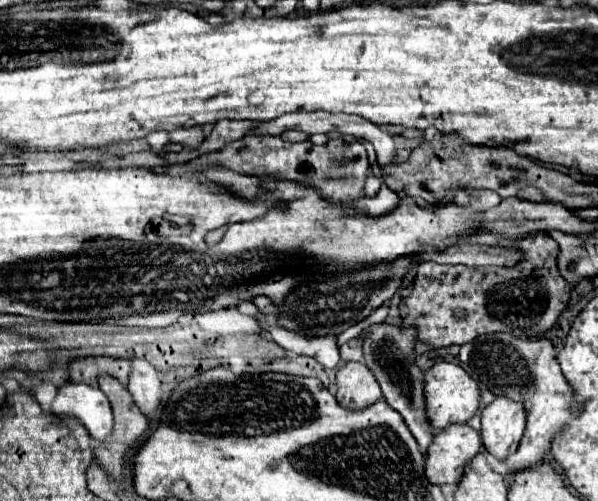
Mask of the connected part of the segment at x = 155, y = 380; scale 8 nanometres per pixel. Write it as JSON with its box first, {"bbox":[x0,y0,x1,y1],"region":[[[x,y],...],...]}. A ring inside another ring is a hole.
{"bbox":[128,358,162,416],"region":[[[134,358],[134,360],[130,360],[130,364],[132,364],[132,370],[130,370],[128,390],[134,396],[134,402],[138,404],[142,414],[150,416],[160,404],[160,394],[162,394],[160,374],[146,360]]]}

